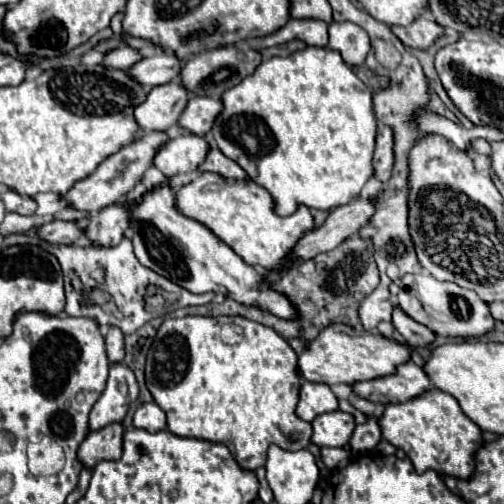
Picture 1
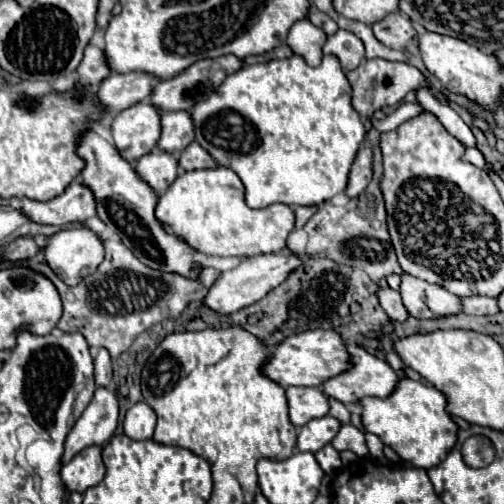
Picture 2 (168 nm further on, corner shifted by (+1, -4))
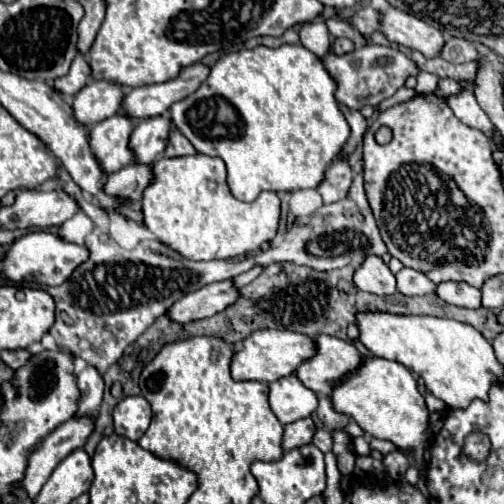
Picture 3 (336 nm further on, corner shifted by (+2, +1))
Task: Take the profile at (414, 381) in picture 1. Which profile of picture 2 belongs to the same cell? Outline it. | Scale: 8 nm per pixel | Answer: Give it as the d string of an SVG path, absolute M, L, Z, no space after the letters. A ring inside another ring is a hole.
M347 344L353 368L327 380L323 392L343 404L357 404L365 396L387 398L395 392L401 376L381 358L371 356L357 344Z

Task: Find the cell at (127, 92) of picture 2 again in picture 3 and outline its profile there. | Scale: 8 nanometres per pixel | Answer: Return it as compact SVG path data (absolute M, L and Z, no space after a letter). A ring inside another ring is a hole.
M90 79L72 101L72 115L74 119L84 125L96 125L120 111L120 99L122 99L122 87L116 87L116 83L100 83Z

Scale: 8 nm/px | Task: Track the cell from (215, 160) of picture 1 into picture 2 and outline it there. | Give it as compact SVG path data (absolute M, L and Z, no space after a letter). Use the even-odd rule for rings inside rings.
M197 142L189 144L189 148L183 150L183 154L179 156L179 168L183 170L201 170L201 168L215 168L217 162L213 160L213 156L209 156L209 152L205 152L205 148L201 148Z

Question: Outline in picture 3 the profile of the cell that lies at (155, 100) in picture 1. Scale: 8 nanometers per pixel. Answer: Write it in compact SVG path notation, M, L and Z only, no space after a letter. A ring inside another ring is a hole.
M114 115L90 129L90 149L100 163L104 175L112 175L132 163L132 151L128 151L128 135L134 121L124 115Z

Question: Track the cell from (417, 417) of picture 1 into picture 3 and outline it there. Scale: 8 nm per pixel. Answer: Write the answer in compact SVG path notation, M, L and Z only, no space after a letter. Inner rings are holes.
M364 357L360 367L332 387L334 411L352 417L368 435L392 441L398 449L410 449L420 467L428 463L428 409L412 373L398 361L384 357Z

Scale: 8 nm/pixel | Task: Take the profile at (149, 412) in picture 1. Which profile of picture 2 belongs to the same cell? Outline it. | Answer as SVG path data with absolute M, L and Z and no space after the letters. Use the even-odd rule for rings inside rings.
M137 402L133 408L129 408L123 422L123 430L133 440L149 440L153 438L155 424L157 424L155 412L145 402Z

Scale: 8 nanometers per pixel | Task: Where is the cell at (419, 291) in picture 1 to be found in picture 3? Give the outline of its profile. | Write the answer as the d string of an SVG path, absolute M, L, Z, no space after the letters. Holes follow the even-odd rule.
M402 267L396 273L396 283L402 295L430 295L434 293L434 287L436 287L422 271L408 269L408 267Z

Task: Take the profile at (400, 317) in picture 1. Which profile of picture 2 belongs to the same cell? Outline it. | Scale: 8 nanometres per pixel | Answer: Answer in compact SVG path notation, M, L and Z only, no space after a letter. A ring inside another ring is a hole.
M379 288L379 302L381 302L381 306L383 306L383 310L387 312L387 316L391 318L391 320L397 320L397 322L405 322L407 320L407 310L405 310L405 306L403 306L403 302L401 302L401 296L399 296L399 292L395 292L395 290L391 290L391 288Z

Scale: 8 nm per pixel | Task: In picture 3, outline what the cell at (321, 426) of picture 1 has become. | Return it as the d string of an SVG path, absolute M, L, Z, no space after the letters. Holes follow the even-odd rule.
M310 417L298 419L294 423L284 425L284 435L282 435L282 449L290 451L292 447L302 447L304 443L312 441L312 435L316 431L316 425Z

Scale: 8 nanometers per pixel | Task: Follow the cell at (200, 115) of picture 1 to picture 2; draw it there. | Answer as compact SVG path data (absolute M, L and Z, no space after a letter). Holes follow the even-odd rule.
M165 110L161 114L161 128L163 130L159 148L163 148L165 152L177 154L185 150L191 142L195 142L195 126L187 110L175 110L175 112Z

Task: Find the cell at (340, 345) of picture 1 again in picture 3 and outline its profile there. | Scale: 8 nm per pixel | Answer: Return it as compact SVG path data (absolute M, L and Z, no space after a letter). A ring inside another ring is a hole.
M276 329L254 331L246 339L242 339L240 349L234 349L234 355L230 361L230 373L234 381L270 383L272 379L292 375L304 359L312 357L312 351L314 351L314 343L312 343L312 337L308 335L300 335L292 331L276 331Z

